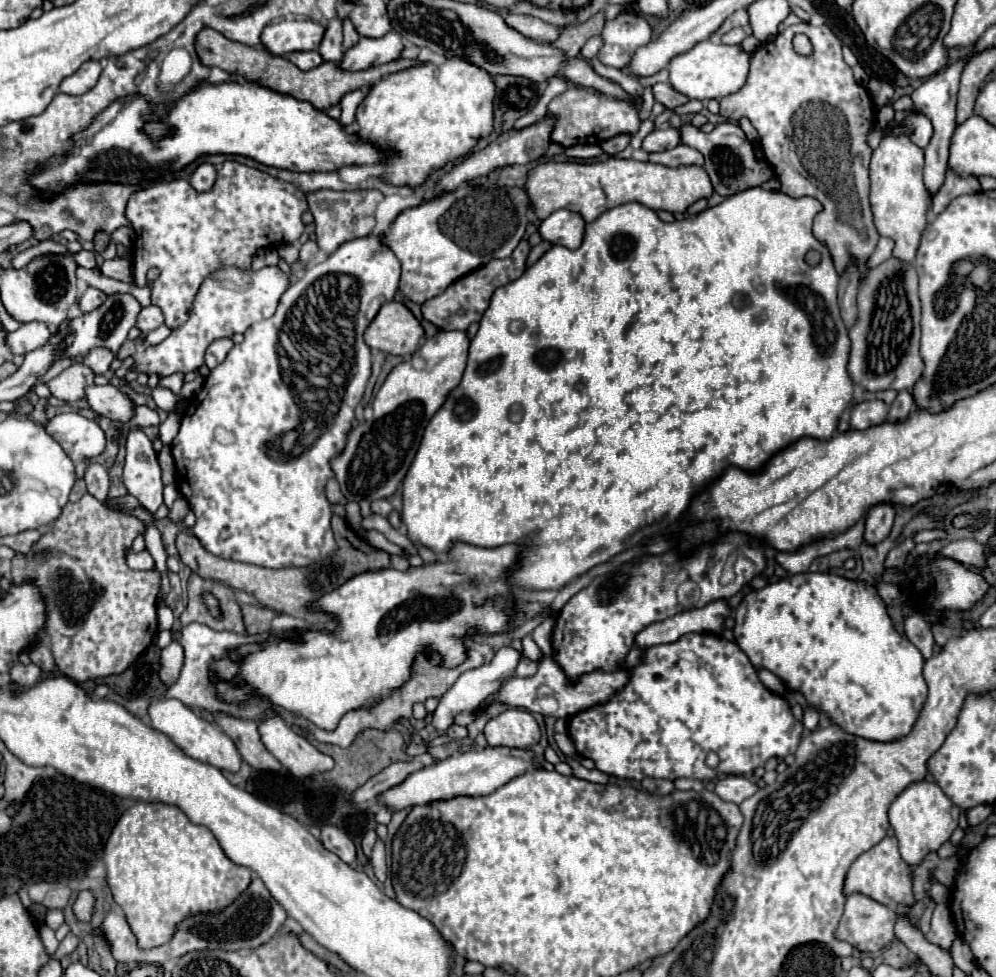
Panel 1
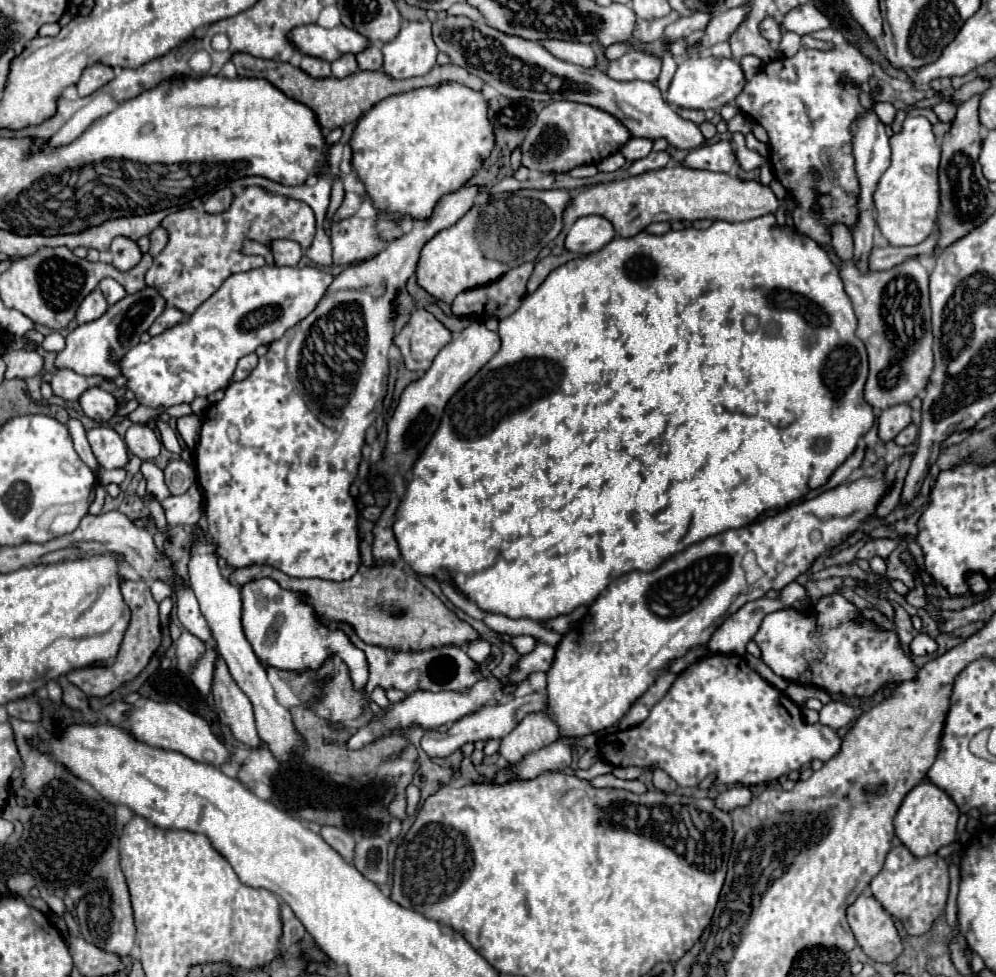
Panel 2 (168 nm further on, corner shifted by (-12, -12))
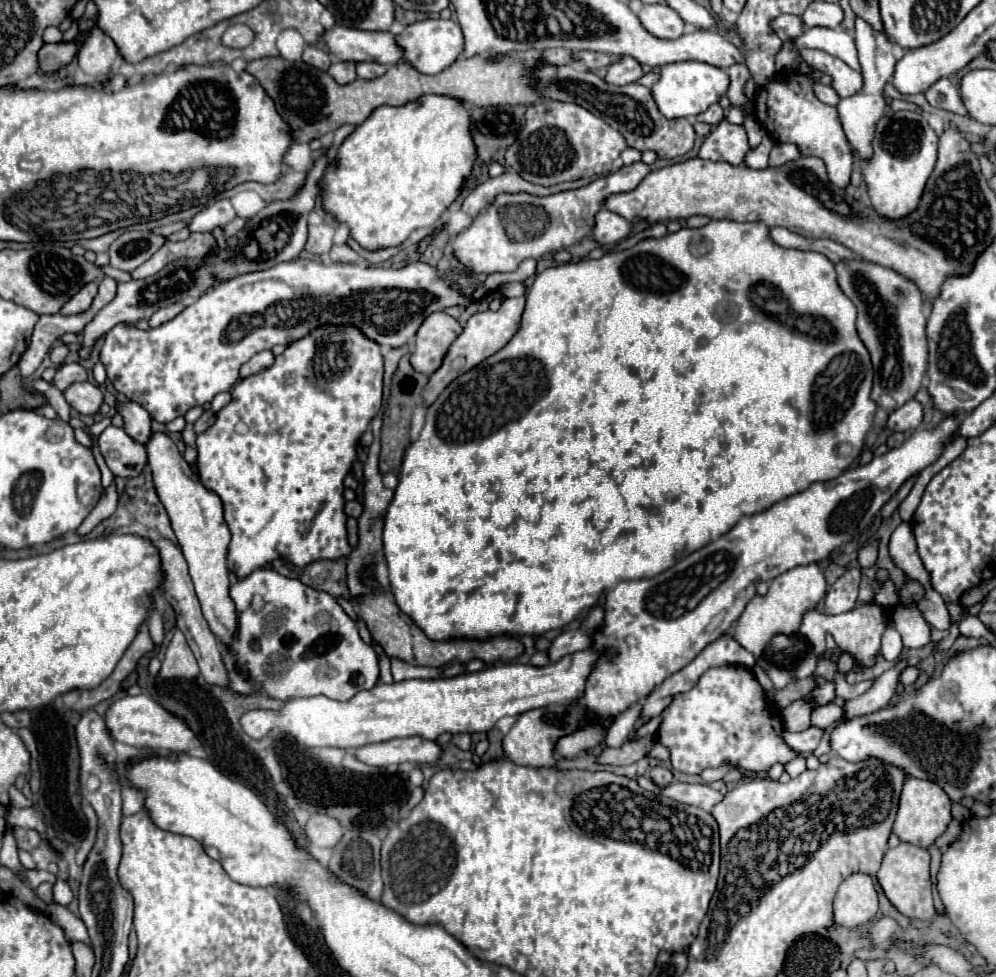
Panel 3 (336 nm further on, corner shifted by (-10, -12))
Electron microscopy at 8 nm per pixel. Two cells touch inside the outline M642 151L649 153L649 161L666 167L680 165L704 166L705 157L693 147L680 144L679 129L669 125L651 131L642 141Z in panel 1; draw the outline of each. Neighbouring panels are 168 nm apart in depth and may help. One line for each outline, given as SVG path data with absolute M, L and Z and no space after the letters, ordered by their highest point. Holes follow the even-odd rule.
M669 125L651 131L642 141L642 151L656 153L672 149L680 144L679 129Z
M679 144L666 151L650 153L649 161L656 164L666 165L666 167L678 167L680 165L700 165L704 166L705 157L693 147Z

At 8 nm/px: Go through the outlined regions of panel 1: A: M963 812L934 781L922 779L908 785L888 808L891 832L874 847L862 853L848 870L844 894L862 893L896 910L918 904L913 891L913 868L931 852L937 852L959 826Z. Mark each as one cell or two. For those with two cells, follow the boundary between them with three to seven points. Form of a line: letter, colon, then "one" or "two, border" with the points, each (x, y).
A: two, border (891, 831), (897, 840), (899, 854), (913, 867)

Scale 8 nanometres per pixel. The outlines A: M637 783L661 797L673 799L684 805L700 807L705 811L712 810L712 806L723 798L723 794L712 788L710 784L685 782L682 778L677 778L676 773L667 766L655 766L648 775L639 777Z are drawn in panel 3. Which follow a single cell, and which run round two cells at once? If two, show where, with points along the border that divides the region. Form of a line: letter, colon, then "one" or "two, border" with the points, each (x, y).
A: two, border (648, 775), (661, 786), (672, 782), (676, 777)

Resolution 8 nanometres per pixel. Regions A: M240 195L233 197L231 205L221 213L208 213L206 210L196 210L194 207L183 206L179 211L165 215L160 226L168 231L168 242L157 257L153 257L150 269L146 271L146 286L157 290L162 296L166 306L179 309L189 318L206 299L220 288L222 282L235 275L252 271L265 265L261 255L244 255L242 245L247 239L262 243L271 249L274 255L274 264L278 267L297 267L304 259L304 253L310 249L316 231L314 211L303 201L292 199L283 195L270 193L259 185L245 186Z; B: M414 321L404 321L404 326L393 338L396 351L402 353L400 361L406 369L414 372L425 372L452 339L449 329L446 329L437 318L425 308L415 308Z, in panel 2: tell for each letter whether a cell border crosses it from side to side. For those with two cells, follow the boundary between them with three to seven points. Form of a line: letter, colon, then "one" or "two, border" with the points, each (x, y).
A: two, border (270, 248), (270, 243), (273, 240), (287, 238), (293, 240), (304, 252)
B: one

